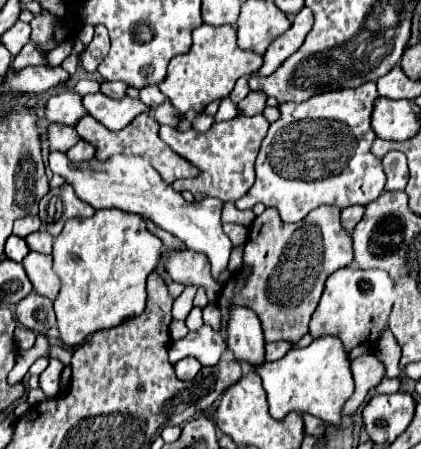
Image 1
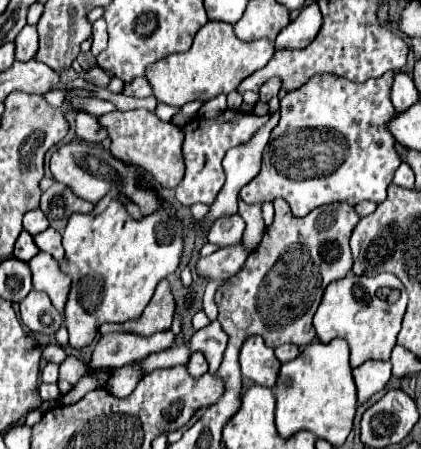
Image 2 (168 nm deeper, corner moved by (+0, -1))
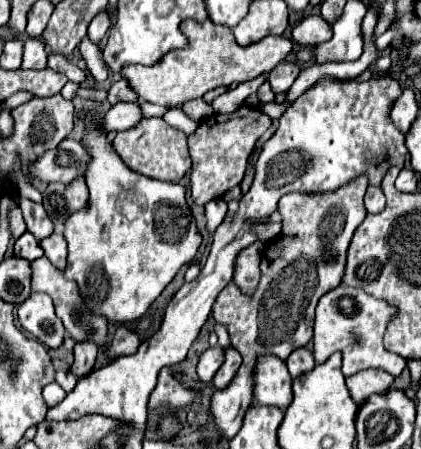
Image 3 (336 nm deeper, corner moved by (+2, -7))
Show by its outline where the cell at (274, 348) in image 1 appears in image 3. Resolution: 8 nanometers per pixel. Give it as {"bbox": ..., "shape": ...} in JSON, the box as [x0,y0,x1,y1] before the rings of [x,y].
{"bbox":[286,348,316,378],"shape":[[[296,348],[296,352],[292,352],[292,356],[286,360],[286,366],[288,366],[288,370],[294,378],[302,376],[304,372],[314,370],[316,362],[314,362],[314,356],[312,356],[312,350]]]}

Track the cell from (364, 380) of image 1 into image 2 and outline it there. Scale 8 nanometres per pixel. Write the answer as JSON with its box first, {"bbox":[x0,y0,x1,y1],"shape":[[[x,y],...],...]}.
{"bbox":[352,360,390,404],"shape":[[[366,360],[362,366],[354,368],[352,374],[358,388],[358,404],[364,404],[390,380],[390,362]]]}

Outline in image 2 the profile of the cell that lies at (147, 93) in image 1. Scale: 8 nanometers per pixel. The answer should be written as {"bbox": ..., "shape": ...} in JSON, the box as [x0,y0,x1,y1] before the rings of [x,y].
{"bbox":[124,76,152,98],"shape":[[[142,76],[142,78],[134,78],[134,82],[126,84],[124,94],[136,96],[136,98],[148,98],[148,96],[152,96],[152,88],[148,86],[148,80]]]}

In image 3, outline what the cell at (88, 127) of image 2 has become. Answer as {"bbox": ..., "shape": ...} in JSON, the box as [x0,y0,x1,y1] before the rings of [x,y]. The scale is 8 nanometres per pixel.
{"bbox":[102,102,142,132],"shape":[[[120,102],[116,106],[112,106],[112,110],[108,110],[102,118],[102,124],[104,124],[104,130],[106,132],[120,132],[120,130],[128,130],[132,126],[136,126],[138,120],[142,120],[142,108],[138,102],[134,104],[126,104],[126,102]]]}

